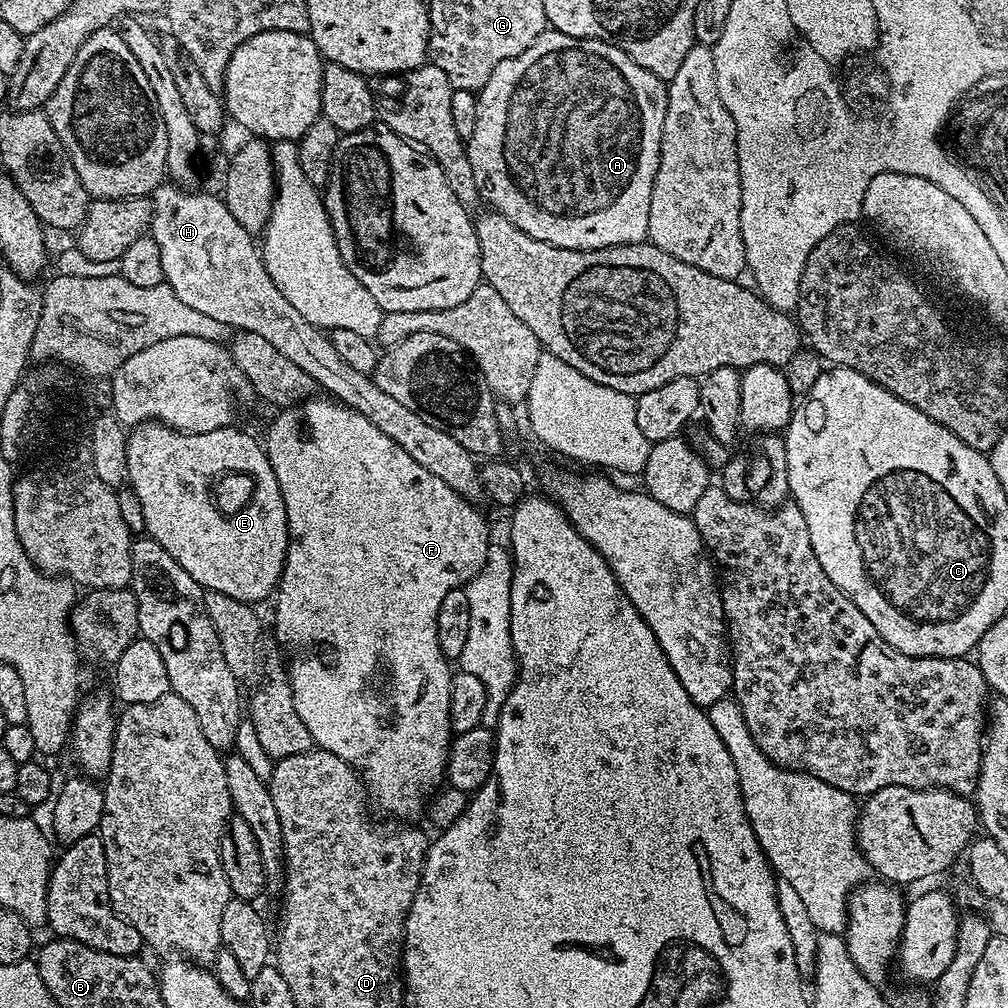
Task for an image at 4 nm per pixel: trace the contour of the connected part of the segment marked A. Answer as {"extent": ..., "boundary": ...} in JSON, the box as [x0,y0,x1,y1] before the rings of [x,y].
{"extent":[466,30,667,250],"boundary":[[[546,30],[536,39],[534,46],[522,50],[522,54],[514,58],[506,58],[506,62],[501,62],[494,74],[490,74],[486,86],[478,93],[478,122],[474,125],[474,134],[467,140],[466,147],[470,166],[474,170],[474,182],[481,197],[485,201],[488,199],[495,211],[510,218],[510,222],[514,222],[518,230],[550,246],[594,250],[613,248],[619,244],[645,243],[650,226],[650,190],[654,190],[654,174],[658,174],[667,101],[667,83],[650,74],[650,70],[638,66],[638,62],[634,62],[634,58],[630,58],[618,46],[608,44],[605,40],[579,40],[570,34]]]}

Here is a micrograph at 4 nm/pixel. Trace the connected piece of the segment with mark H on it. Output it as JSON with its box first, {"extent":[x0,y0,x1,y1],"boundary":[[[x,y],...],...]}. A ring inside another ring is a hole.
{"extent":[150,182,485,502],"boundary":[[[165,182],[152,193],[152,222],[150,235],[162,250],[162,274],[164,283],[169,284],[186,302],[186,306],[222,322],[225,329],[259,334],[271,342],[277,350],[294,366],[306,370],[310,378],[321,389],[325,388],[329,397],[335,398],[347,408],[370,418],[386,438],[398,442],[418,466],[422,466],[430,476],[442,478],[450,490],[462,498],[476,502],[485,495],[480,481],[477,457],[462,446],[462,442],[450,438],[450,434],[429,426],[423,418],[418,418],[414,410],[406,410],[402,402],[390,398],[386,390],[378,390],[371,375],[354,370],[334,350],[329,333],[323,327],[311,324],[307,315],[295,303],[282,295],[282,290],[274,286],[274,278],[264,265],[261,249],[254,241],[253,233],[238,224],[233,214],[219,195],[207,196],[204,192],[185,190],[172,182]]]}

